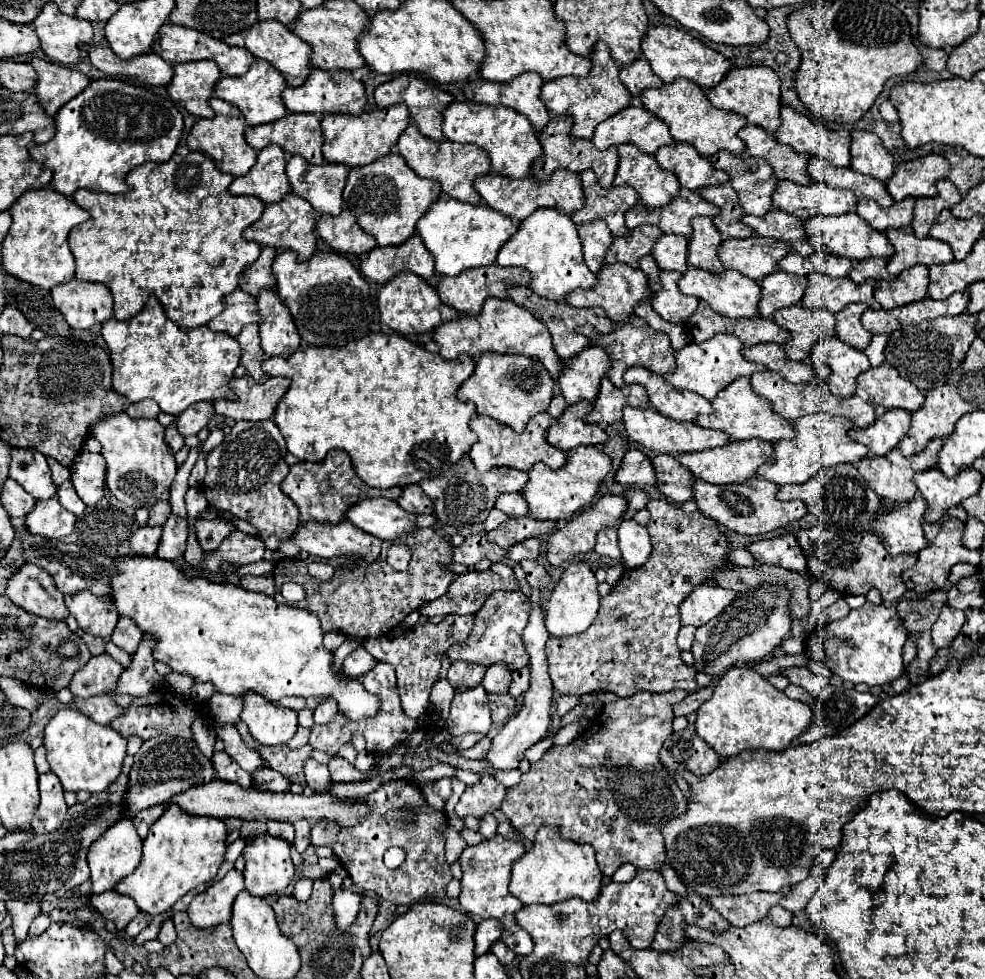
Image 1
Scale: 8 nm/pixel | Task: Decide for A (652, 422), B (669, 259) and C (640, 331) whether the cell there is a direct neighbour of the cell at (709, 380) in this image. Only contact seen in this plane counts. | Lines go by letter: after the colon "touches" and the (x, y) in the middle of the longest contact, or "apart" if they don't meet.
A: apart
B: apart
C: touches (674, 362)

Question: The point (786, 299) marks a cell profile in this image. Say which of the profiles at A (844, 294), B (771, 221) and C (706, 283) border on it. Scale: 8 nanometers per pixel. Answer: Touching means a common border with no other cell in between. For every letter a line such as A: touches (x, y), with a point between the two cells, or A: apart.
A: touches (805, 290)
B: apart
C: touches (760, 298)

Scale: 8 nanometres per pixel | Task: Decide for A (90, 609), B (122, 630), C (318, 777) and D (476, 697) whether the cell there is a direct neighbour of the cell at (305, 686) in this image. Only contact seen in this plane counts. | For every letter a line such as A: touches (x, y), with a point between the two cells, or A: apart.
A: touches (114, 606)
B: touches (132, 620)
C: apart
D: apart

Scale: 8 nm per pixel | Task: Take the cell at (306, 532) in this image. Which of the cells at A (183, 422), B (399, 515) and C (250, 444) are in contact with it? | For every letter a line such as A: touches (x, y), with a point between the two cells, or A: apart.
A: apart
B: touches (364, 530)
C: touches (287, 536)

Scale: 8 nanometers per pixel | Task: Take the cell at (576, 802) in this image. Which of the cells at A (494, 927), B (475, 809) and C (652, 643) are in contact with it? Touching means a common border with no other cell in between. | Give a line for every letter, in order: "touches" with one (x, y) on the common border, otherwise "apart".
A: apart
B: touches (503, 798)
C: touches (654, 692)

